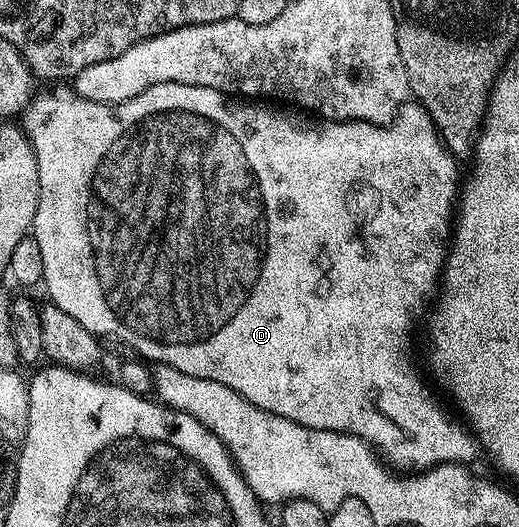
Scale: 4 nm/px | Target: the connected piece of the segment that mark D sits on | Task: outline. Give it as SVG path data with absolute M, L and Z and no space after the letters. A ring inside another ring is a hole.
M160 83L148 87L140 95L136 95L127 101L121 101L118 105L105 105L95 101L84 100L76 95L66 93L42 93L31 100L25 110L24 128L30 137L30 142L36 155L38 164L38 174L40 175L40 199L36 207L34 224L32 226L32 236L35 243L40 247L40 255L44 255L44 289L50 292L49 300L60 311L64 311L80 323L88 332L94 334L99 339L105 337L115 337L118 341L126 341L130 349L135 349L139 358L145 359L150 363L176 367L176 371L184 371L184 375L196 375L196 379L210 379L212 383L224 383L224 387L230 387L248 403L260 407L264 411L272 411L272 415L284 415L284 419L292 419L304 427L313 429L327 429L337 433L350 433L358 437L361 441L377 447L393 464L410 465L415 470L421 471L435 465L449 465L451 463L469 462L470 448L476 445L475 438L471 430L465 424L461 425L458 421L453 421L446 414L446 409L434 398L432 390L426 386L426 381L422 378L422 373L418 370L416 362L410 358L410 349L406 344L410 341L410 332L414 329L414 320L422 313L422 308L426 305L426 293L430 293L434 288L439 288L440 282L444 277L448 250L452 245L452 226L456 221L456 202L460 197L460 181L458 185L458 165L449 149L442 144L441 137L438 136L437 129L434 128L432 119L422 110L422 106L417 103L407 103L398 110L389 126L370 125L367 121L327 121L322 119L310 119L305 121L297 112L291 111L286 107L273 109L270 103L255 103L250 99L235 99L213 89L212 87L200 87L199 85L185 85L184 83ZM386 417L410 440L410 445L394 445L390 437L386 437Z

